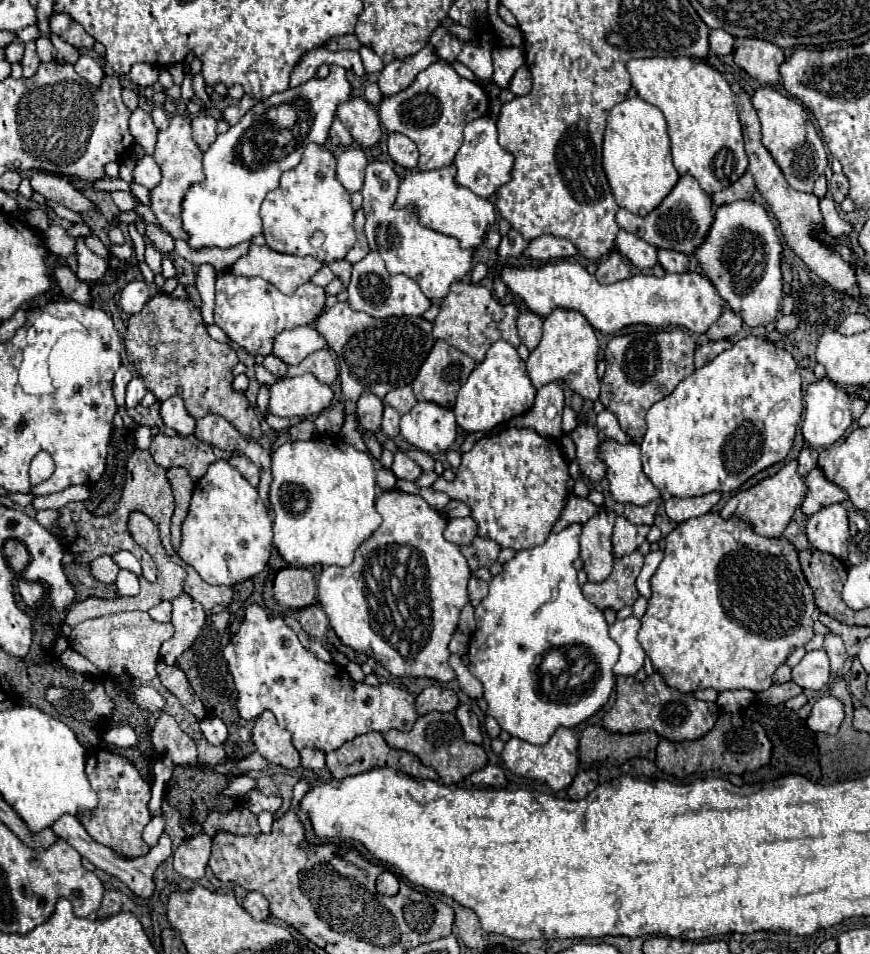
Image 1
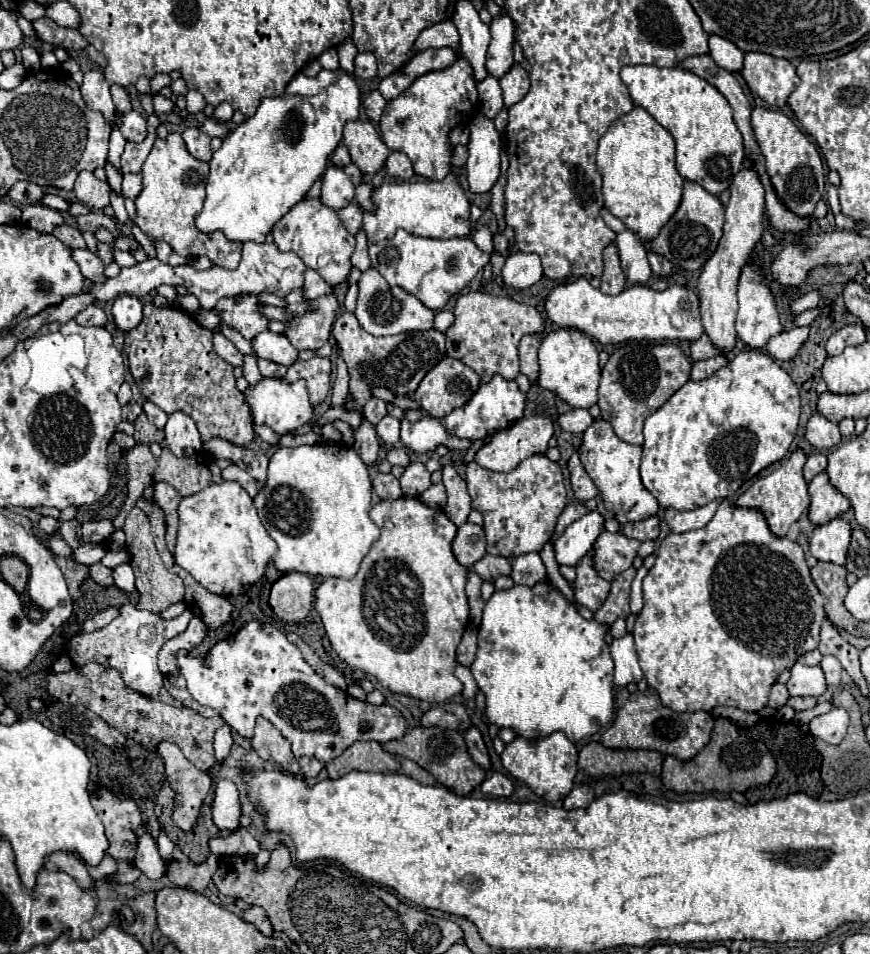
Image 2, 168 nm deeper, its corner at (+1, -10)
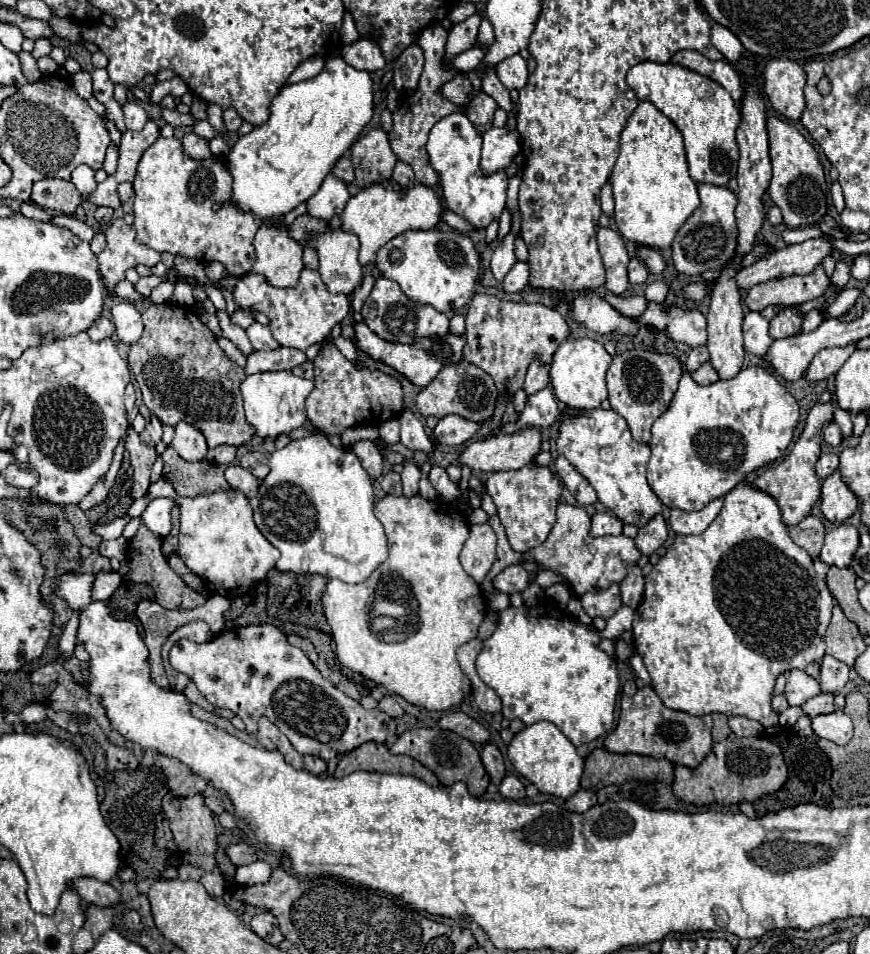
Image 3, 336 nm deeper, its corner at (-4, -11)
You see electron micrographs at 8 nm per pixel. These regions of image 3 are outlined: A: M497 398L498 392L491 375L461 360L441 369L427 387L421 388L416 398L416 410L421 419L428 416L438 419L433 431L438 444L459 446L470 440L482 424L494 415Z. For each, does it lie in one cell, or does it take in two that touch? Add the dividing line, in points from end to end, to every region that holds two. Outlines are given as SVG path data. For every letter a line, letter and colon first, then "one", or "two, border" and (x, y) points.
A: two, border (438, 419), (449, 413), (454, 413), (482, 423)

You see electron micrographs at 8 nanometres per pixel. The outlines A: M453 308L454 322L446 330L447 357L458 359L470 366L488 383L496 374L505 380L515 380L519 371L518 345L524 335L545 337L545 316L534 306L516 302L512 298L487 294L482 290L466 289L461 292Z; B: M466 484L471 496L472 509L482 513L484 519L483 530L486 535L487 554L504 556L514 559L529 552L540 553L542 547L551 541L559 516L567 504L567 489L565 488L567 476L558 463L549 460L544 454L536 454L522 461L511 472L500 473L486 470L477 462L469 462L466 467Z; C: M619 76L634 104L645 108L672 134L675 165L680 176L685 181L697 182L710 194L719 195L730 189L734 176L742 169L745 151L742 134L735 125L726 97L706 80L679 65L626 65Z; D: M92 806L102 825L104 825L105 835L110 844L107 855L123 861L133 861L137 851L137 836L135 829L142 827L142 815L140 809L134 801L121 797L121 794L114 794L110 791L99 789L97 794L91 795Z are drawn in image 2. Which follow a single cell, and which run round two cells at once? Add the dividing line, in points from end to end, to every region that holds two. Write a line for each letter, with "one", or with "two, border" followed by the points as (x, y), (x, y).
A: one
B: one
C: one
D: one

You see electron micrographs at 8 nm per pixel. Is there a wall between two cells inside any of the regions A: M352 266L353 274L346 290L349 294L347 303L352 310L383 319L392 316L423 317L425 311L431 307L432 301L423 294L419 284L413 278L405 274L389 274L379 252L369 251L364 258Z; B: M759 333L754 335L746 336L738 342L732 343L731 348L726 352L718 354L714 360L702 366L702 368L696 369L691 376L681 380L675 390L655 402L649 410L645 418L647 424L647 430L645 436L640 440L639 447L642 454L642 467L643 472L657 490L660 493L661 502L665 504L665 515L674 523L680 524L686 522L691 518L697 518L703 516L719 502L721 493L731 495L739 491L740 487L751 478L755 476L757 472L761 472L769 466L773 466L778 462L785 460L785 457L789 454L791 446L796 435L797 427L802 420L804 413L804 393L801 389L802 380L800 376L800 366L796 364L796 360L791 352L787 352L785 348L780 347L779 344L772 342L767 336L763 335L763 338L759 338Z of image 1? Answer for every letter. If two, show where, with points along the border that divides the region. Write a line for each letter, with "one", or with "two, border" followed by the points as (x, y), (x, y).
A: one
B: two, border (720, 493), (718, 491), (710, 491), (702, 495), (689, 497), (670, 497), (663, 502)

